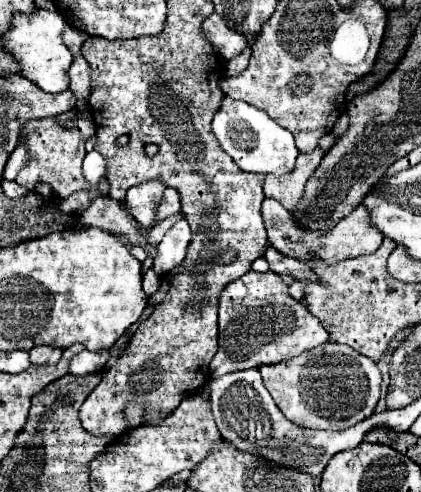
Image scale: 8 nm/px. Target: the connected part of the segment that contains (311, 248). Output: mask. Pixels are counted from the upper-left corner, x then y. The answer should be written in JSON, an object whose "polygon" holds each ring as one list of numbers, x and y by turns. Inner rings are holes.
{"polygon":[[266,199,262,203,262,217,264,217,268,241,276,251,284,253,286,257,298,259,298,261,310,261,314,257,318,257,328,265,334,265,334,263,344,261,344,259,352,259,352,257,374,253,382,245,382,237,380,237,380,233,376,233,376,229,372,229,372,225,368,225,368,215,366,213,368,211,362,205,358,205,332,231,314,233,314,231,306,231,306,229,296,227,296,221,292,219,290,211,286,211,278,201]]}

